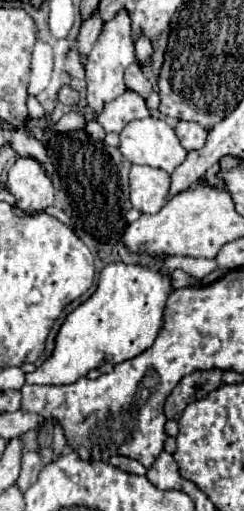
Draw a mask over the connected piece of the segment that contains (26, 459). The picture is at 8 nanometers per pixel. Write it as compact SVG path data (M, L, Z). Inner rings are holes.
M29 451L23 455L23 465L21 465L21 475L17 479L17 485L21 491L25 491L31 483L37 481L37 475L41 473L43 463L41 463L41 453L39 451Z

